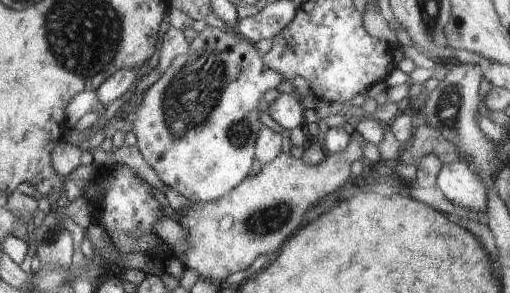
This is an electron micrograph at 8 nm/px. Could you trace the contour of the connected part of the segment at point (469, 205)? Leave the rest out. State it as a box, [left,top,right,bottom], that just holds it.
[437,161,488,214]

